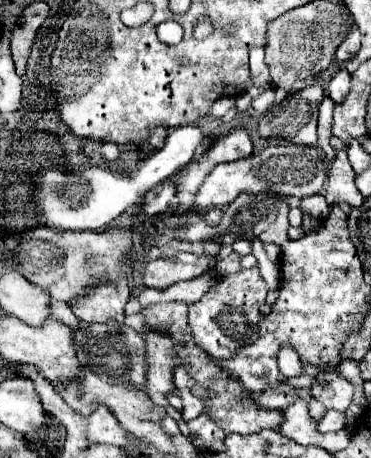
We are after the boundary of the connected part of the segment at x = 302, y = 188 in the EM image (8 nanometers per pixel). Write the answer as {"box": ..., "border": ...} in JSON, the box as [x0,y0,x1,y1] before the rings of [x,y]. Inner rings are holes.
{"box":[194,144,328,210],"border":[[[300,144],[268,146],[258,156],[252,154],[236,162],[218,164],[198,188],[194,204],[198,210],[216,208],[216,206],[220,208],[234,202],[242,192],[258,194],[264,190],[278,190],[284,196],[306,198],[306,196],[320,194],[326,174],[328,174],[328,164],[324,162],[324,154],[320,154],[316,146],[300,146]]]}

